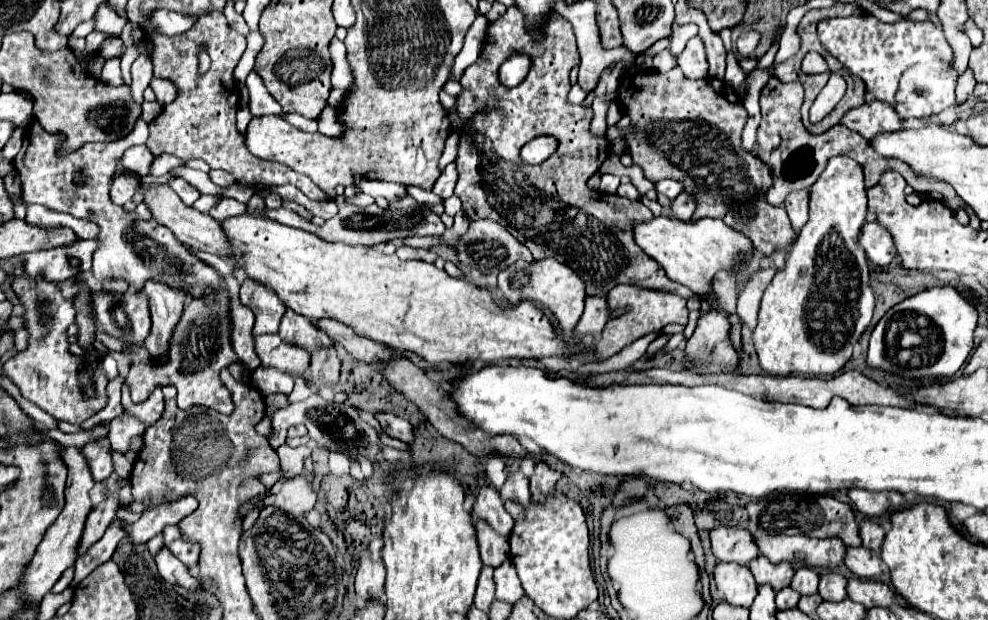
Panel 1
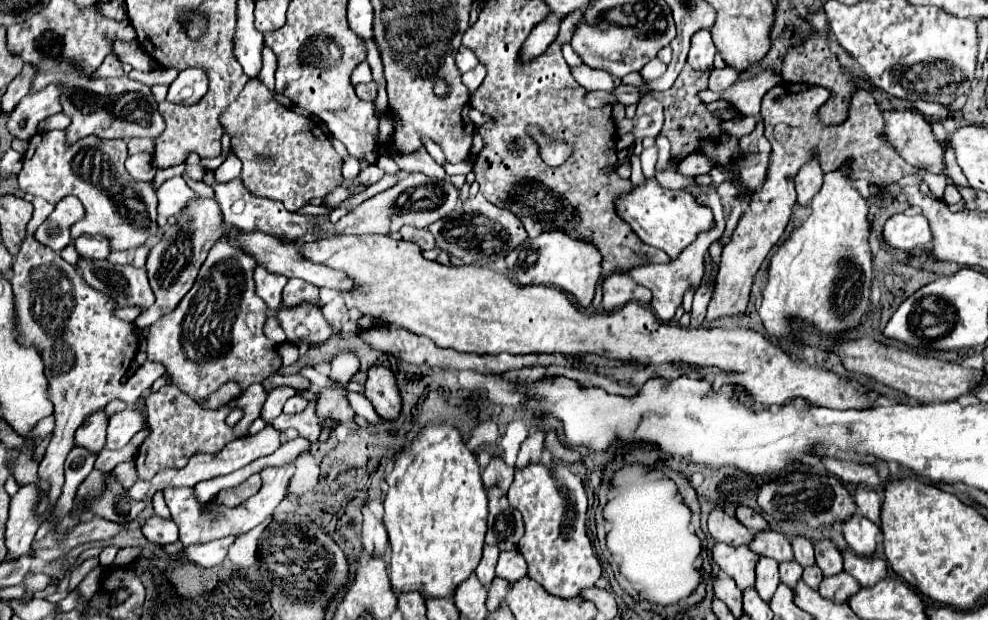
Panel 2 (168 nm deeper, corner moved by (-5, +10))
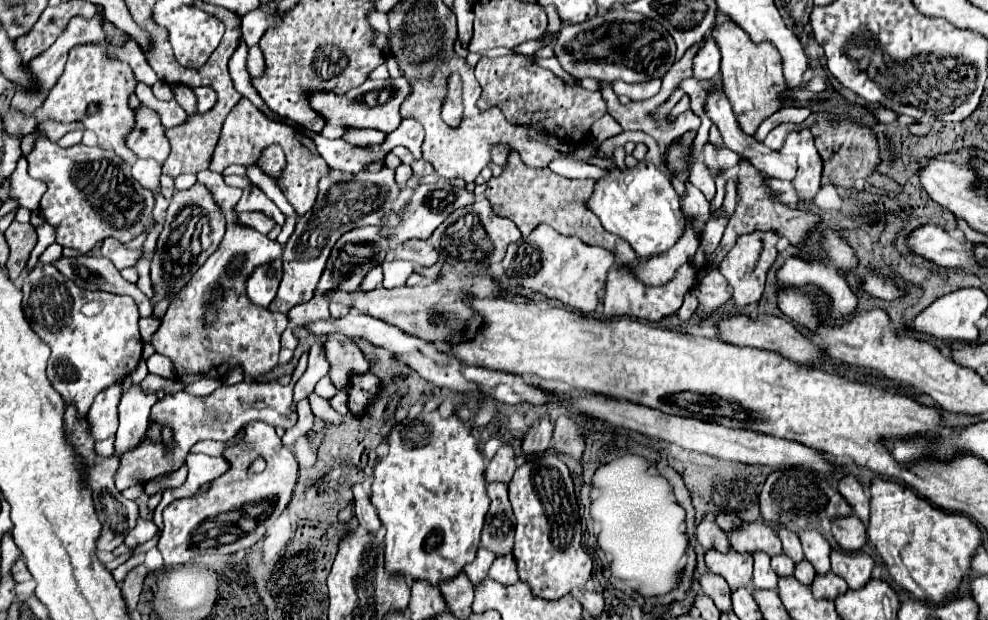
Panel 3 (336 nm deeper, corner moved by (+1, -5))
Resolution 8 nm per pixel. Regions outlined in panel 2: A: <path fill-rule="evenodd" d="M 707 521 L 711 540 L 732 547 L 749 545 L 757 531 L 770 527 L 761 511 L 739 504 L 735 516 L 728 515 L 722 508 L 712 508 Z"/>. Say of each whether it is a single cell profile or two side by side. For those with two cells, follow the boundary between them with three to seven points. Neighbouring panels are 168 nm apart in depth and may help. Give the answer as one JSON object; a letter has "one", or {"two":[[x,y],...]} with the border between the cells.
{"A":{"two":[[735,515],[744,525],[753,534]]}}

